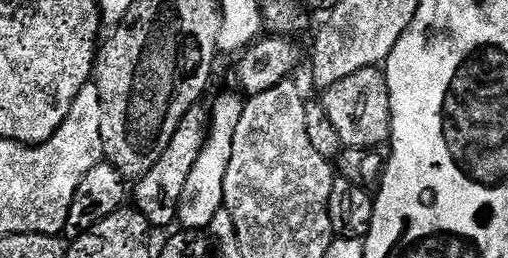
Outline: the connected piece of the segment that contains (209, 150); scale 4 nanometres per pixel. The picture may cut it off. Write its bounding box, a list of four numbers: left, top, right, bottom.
[177,94,244,231]

